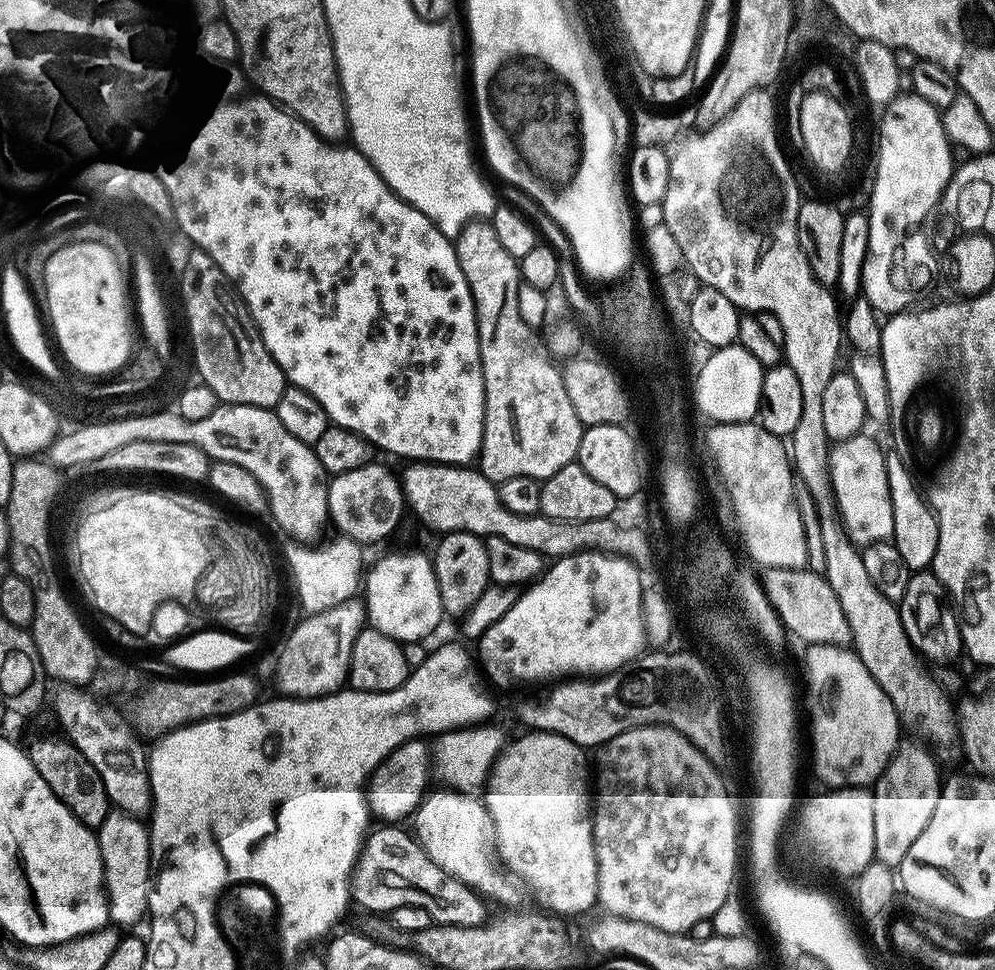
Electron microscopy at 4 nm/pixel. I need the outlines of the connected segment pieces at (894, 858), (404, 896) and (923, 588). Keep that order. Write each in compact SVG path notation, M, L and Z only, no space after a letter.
M919 743L906 744L897 747L887 768L884 769L883 776L875 781L872 798L875 859L893 870L899 869L910 846L914 846L918 834L926 830L930 822L930 814L934 814L934 806L938 806L938 798L942 795L940 772L936 769L937 757Z
M380 826L374 832L365 839L350 880L355 903L357 900L372 914L391 914L395 908L418 906L438 924L469 928L485 923L481 893L444 872L409 833L408 837L400 826Z
M931 570L913 571L908 577L906 594L898 601L898 607L902 626L910 642L925 661L937 660L937 665L948 666L962 656L960 622L953 605L946 599L944 583L936 577L935 572Z

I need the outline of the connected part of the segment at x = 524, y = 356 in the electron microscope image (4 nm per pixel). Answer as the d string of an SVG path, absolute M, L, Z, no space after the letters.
M484 218L469 220L454 243L476 304L484 370L484 442L478 457L479 471L493 482L519 476L543 482L577 459L585 425L574 414L561 369L540 356L532 341L533 329L522 322L518 311L520 265L506 254L498 234L494 234L494 226Z

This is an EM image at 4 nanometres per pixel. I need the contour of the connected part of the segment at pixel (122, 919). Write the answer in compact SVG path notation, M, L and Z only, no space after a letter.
M112 810L98 830L98 839L104 863L103 883L106 885L111 923L116 926L136 924L146 916L150 873L154 868L149 829L143 819L130 816L127 812Z

